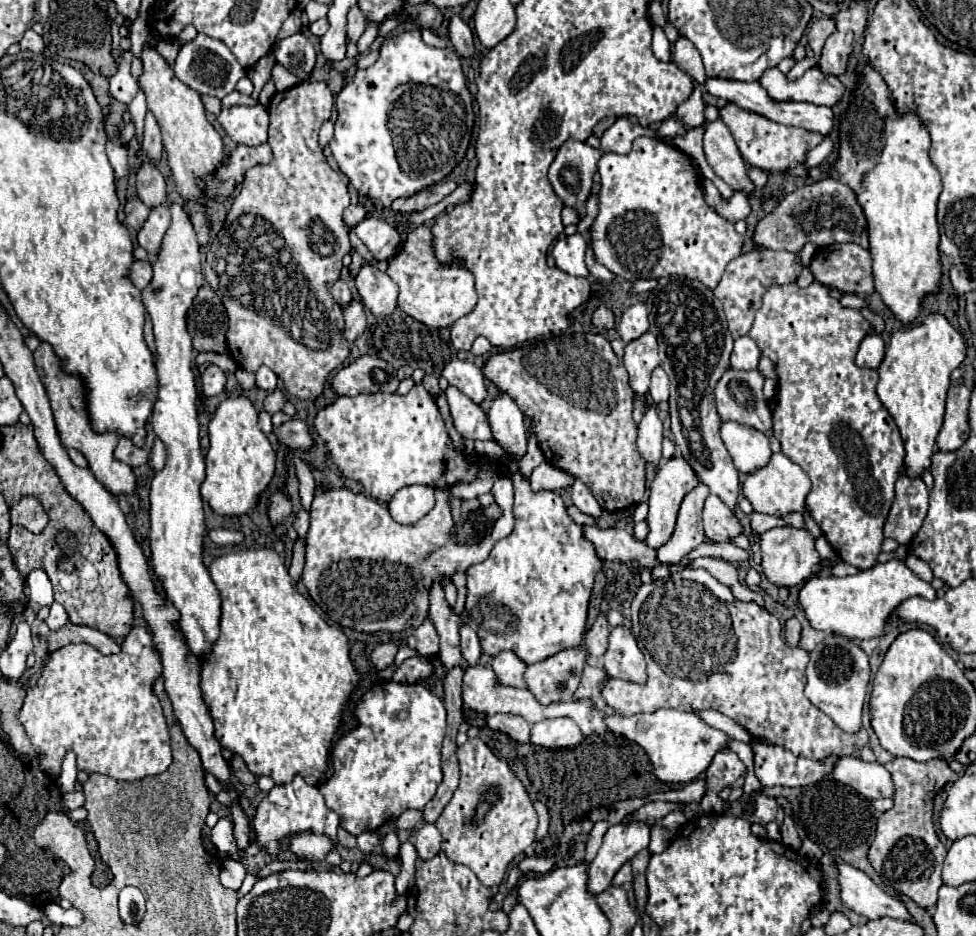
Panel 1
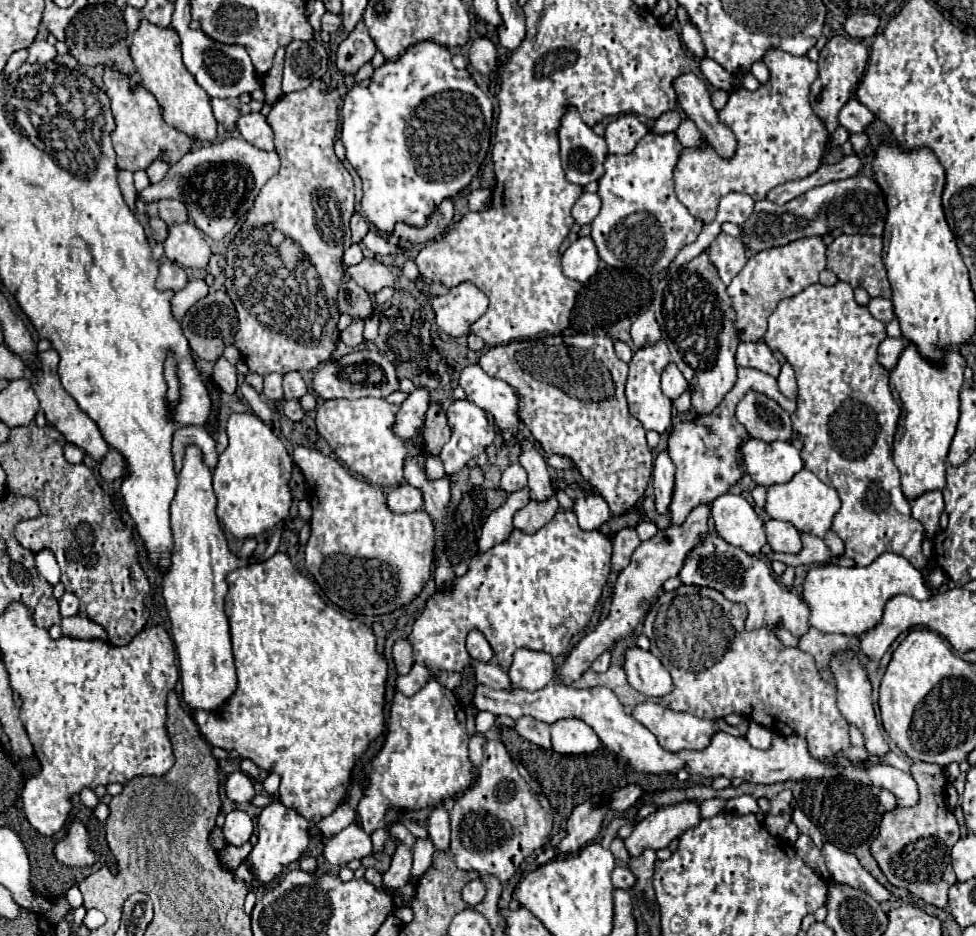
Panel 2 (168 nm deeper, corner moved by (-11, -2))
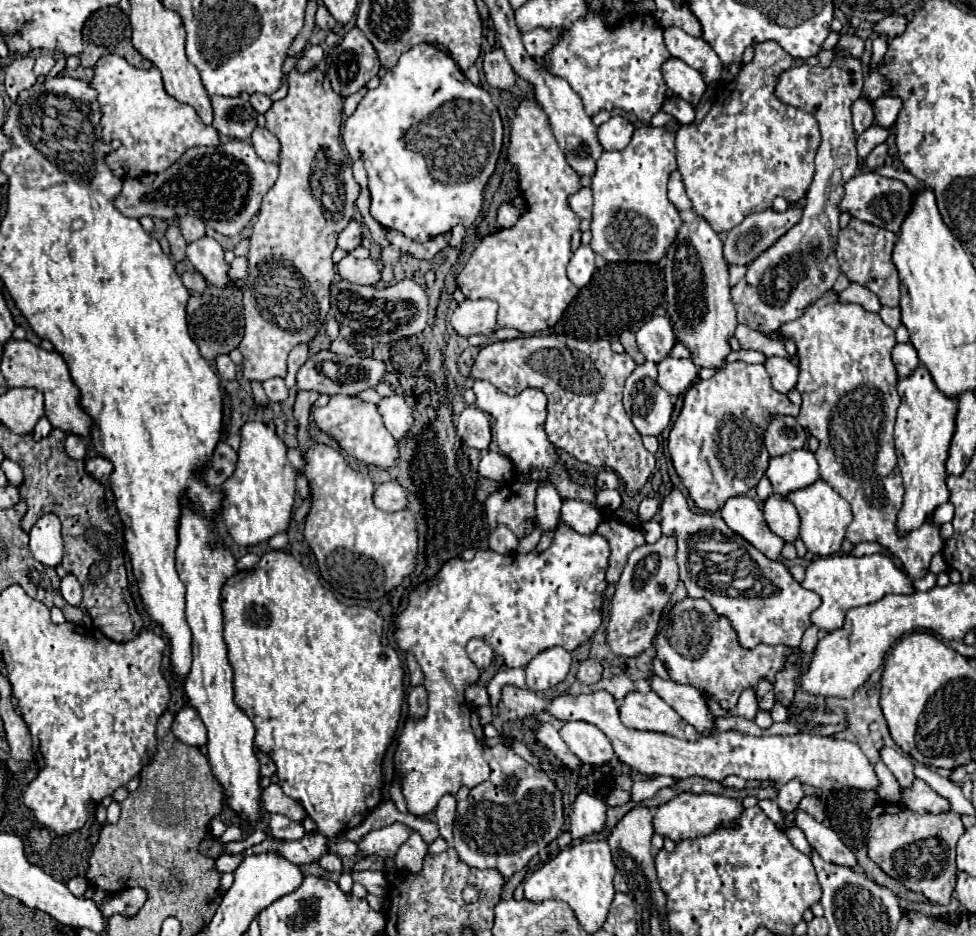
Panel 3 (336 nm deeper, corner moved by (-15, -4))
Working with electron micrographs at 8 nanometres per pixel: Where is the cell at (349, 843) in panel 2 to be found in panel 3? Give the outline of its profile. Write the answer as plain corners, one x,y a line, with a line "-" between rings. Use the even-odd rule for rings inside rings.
394,823
392,827
384,827
378,831
370,831
366,833
360,841
358,841
358,853
356,857
368,857
368,855
380,855
380,857
394,857
398,847
408,839
410,829

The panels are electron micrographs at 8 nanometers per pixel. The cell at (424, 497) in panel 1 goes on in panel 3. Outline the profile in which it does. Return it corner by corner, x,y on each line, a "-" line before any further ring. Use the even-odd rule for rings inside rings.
388,481
376,487
374,503
382,511
390,511
390,513
400,511
400,509
406,509
408,505
408,493
398,481

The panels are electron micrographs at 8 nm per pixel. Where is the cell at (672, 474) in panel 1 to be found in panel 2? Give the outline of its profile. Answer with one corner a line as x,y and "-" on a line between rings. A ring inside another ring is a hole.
738,367
736,385
730,389
730,393
724,397
724,401
712,413
708,413
704,417
696,417
694,421
676,423
672,427
672,431
668,433
668,455
670,455
672,463
676,465
676,489
674,489
674,497
670,503
670,521
672,523
680,525
696,505
708,505
716,497
728,493
734,485
740,483
742,465
738,461
738,451
740,451
740,445
750,437
748,437
748,431
744,429
744,425
740,425
736,421
734,411
736,411
738,401
750,389
758,391
758,393
768,393
768,397
778,401
778,405
786,405
786,411
790,411
790,413
796,411
796,403
786,399
780,393
778,383
772,375
766,375
766,373
762,373
758,369
750,369
750,367

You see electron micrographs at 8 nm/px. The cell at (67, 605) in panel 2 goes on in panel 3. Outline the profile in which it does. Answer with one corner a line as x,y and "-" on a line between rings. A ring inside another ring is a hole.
66,575
66,577
62,579
60,593
62,593
62,597
64,597
70,605
74,605
74,607
78,607
80,601
82,601
82,587
80,587
80,583
76,581
74,575

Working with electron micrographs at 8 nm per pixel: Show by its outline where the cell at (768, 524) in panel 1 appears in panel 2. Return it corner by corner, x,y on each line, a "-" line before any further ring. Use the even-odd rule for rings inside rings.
802,535
802,553
794,555
794,557
786,557
782,559
786,565
790,567
798,567
798,565
812,565
812,563
828,563
830,559
834,559
836,555
826,547
826,543
820,537
812,537
812,535

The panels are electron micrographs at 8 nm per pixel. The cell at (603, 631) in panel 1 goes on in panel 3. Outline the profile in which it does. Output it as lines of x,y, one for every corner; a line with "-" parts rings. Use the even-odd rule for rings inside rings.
588,659
588,661
582,661
580,663
580,667
578,667
578,679
582,683
586,683
586,685
592,685
592,683
596,683
602,677
602,671
604,669
602,669
600,661

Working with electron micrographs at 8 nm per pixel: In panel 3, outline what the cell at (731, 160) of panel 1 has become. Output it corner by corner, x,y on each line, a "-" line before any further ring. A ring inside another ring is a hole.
668,59
662,67
662,75
670,93
676,93
680,99
692,103
694,107
706,91
706,83
702,75
680,59

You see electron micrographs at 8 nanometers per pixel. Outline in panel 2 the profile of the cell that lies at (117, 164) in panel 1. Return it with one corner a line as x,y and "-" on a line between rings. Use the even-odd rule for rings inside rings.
120,171
118,173
118,185
120,185
120,191
126,199
126,205
132,209
132,213
136,213
136,189
134,189
134,181
132,181
132,173

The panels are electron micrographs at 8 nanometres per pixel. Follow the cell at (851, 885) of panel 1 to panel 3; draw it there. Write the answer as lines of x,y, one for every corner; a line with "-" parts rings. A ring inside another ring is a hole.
794,811
788,813
788,821
796,827
800,827
806,833
808,843
818,851
818,855
828,861
828,863
836,863
842,867
850,867
856,869
858,861
856,855
840,841
840,837
826,825
816,823
808,813
804,811

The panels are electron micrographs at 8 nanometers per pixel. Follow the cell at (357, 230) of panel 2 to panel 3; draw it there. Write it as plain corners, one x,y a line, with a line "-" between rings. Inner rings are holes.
352,221
338,237
338,247
344,251
354,251
356,247
362,245
362,223
360,221

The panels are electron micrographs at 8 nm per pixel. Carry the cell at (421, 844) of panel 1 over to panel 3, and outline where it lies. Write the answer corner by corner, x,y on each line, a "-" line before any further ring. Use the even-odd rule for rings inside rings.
444,795
436,807
436,825
440,831
440,837
448,843
452,841
452,825
456,815
456,799
452,795

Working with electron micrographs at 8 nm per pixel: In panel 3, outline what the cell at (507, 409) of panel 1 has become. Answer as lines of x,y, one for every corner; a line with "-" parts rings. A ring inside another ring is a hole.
542,483
536,489
536,521
544,531
554,529
560,519
560,507
562,507
562,497
554,483

